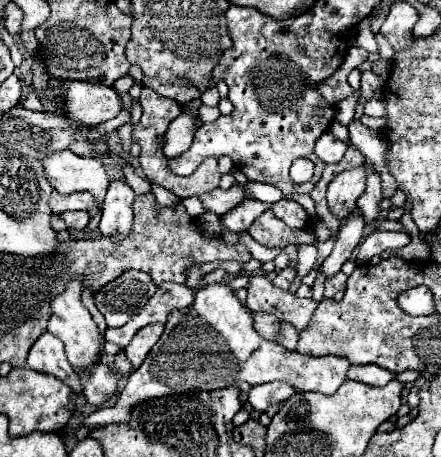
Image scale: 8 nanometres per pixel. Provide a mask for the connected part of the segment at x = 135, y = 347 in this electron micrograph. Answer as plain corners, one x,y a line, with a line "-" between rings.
150,324
150,326
144,326
136,336
134,340
124,348
128,360
132,362
132,368
140,368
140,364
144,362
144,356
150,352
150,348
160,340
164,332
164,324

